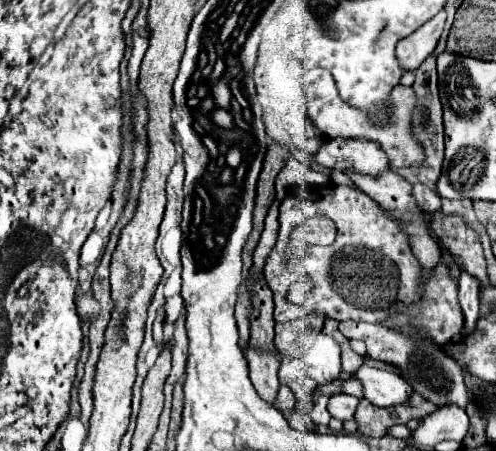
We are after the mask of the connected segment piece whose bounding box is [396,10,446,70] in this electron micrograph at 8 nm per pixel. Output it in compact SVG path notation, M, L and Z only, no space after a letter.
M440 10L432 20L428 20L416 32L398 42L396 56L404 70L416 70L434 52L438 38L444 30L444 22L446 22L446 10Z

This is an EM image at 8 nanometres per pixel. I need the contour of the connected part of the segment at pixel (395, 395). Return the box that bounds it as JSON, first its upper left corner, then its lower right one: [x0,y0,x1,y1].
[356,364,414,408]

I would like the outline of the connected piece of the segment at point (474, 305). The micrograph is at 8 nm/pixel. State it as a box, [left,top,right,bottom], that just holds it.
[458,270,480,332]

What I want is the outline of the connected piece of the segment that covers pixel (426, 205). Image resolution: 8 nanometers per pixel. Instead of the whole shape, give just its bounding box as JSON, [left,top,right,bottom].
[412,184,440,212]

